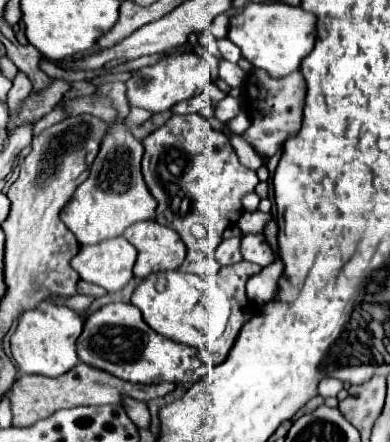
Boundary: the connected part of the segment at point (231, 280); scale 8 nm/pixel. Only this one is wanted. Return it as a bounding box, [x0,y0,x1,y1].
[220,261,262,307]

